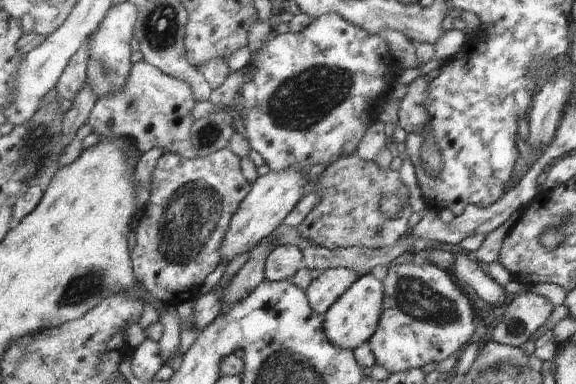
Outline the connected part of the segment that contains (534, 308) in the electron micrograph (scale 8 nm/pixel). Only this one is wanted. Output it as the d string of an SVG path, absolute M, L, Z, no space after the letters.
M525 292L505 303L501 324L491 331L489 340L501 345L522 347L527 339L546 322L552 304L546 298Z

